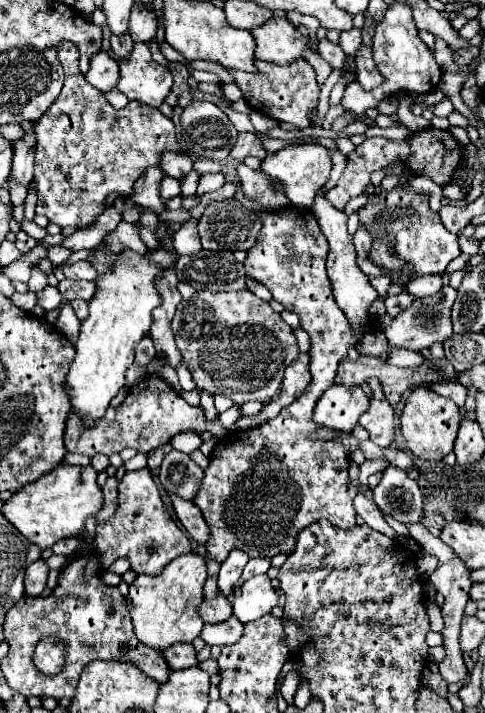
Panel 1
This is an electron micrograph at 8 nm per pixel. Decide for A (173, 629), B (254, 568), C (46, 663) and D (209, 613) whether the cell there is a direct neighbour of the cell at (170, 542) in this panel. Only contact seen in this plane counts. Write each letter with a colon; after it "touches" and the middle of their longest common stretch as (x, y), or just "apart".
A: touches (134, 630)
B: apart
C: touches (64, 656)
D: apart

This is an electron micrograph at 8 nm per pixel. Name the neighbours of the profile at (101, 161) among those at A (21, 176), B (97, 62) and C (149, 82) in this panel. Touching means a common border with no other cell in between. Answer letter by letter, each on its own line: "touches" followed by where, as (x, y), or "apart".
A: touches (33, 151)
B: touches (92, 85)
C: touches (144, 103)

